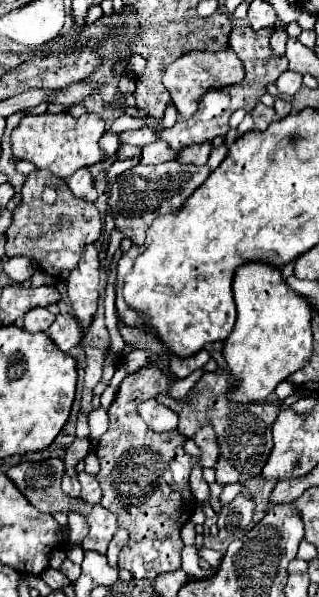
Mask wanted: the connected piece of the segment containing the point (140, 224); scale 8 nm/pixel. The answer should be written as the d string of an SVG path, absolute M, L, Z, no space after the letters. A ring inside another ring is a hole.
M167 161L161 165L137 165L125 173L121 173L113 185L109 195L109 205L115 215L115 225L125 233L125 237L131 237L135 245L145 243L145 231L153 223L153 219L177 211L185 199L209 177L211 169L209 165L197 167L197 165L183 165L179 161Z

